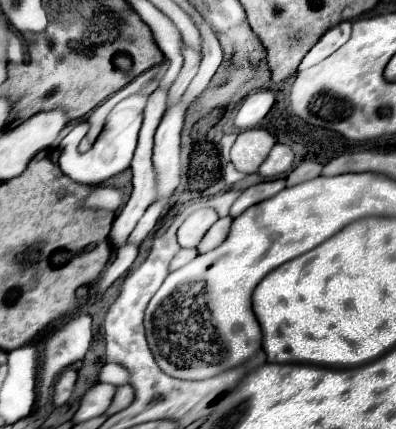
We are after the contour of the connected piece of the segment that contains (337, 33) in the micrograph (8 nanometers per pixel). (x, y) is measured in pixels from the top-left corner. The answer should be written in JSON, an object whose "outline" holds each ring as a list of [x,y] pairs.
{"outline":[[[341,22],[333,28],[329,28],[321,38],[319,42],[305,54],[301,66],[311,66],[311,64],[317,64],[321,62],[323,58],[327,58],[329,54],[333,54],[337,48],[341,48],[351,36],[351,22]]]}

